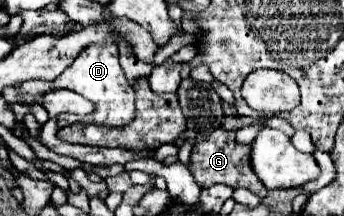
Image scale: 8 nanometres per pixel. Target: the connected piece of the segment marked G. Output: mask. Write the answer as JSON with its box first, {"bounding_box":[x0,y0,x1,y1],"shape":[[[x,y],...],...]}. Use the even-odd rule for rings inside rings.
{"bounding_box":[189,129,267,197],"shape":[[[221,129],[213,131],[211,135],[205,137],[203,143],[199,143],[199,137],[197,137],[193,153],[191,153],[189,169],[201,187],[225,183],[229,187],[245,187],[259,197],[267,195],[265,185],[257,179],[257,175],[253,173],[253,169],[249,165],[249,145],[237,145],[233,131],[221,131]]]}

